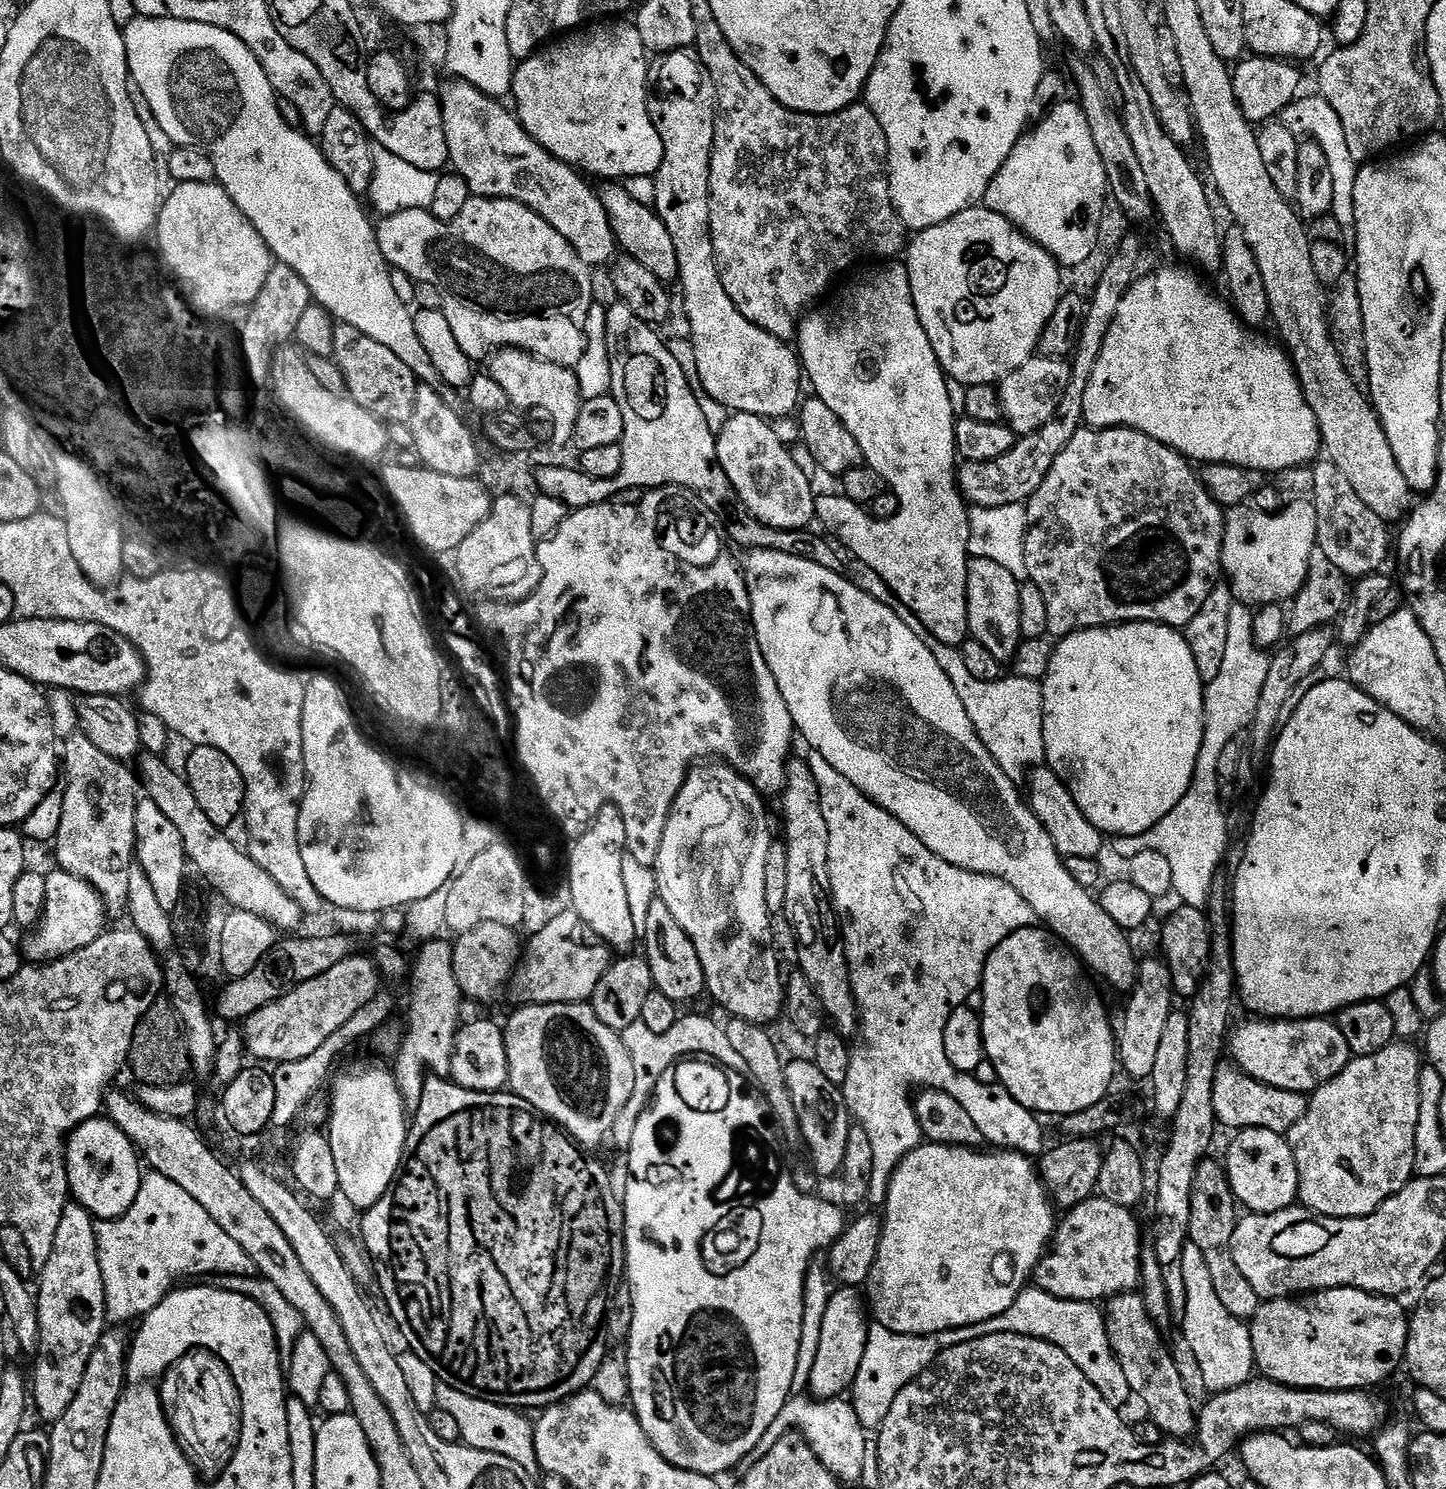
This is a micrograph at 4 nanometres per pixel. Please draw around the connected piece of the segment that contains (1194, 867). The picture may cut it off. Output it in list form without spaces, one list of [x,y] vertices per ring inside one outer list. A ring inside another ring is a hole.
[[[1233,603],[1222,671],[1218,673],[1218,678],[1207,681],[1204,690],[1202,750],[1198,750],[1194,778],[1182,802],[1178,802],[1178,806],[1174,806],[1162,822],[1146,830],[1146,834],[1118,836],[1110,844],[1124,862],[1134,858],[1134,854],[1142,854],[1142,850],[1158,850],[1158,854],[1163,854],[1170,861],[1170,870],[1174,870],[1173,889],[1181,892],[1185,905],[1190,908],[1207,909],[1211,883],[1222,871],[1228,855],[1230,820],[1226,812],[1224,816],[1224,804],[1220,801],[1220,763],[1224,760],[1228,744],[1251,729],[1252,719],[1258,710],[1258,698],[1262,698],[1262,685],[1270,670],[1269,653],[1257,644],[1252,633],[1253,615],[1249,605]]]

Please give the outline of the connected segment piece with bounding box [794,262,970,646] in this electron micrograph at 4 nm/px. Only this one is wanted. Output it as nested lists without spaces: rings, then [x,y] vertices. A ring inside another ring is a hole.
[[[884,262],[876,267],[880,268],[862,273],[845,290],[832,316],[828,312],[809,311],[801,319],[794,340],[798,345],[803,375],[816,391],[813,392],[815,399],[826,402],[826,406],[838,414],[842,426],[854,434],[863,463],[883,478],[896,496],[898,507],[887,520],[877,520],[843,494],[820,494],[816,498],[816,520],[824,523],[823,531],[841,549],[849,548],[855,559],[866,562],[866,566],[870,566],[870,570],[886,582],[893,597],[897,601],[900,599],[924,623],[923,631],[927,635],[938,638],[938,642],[943,644],[960,646],[970,636],[966,594],[970,508],[960,493],[958,483],[958,413],[950,406],[949,377],[934,354],[934,346],[930,346],[930,338],[918,318],[907,263]]]

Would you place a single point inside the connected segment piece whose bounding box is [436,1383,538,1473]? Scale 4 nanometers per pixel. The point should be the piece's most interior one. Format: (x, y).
(484, 1425)

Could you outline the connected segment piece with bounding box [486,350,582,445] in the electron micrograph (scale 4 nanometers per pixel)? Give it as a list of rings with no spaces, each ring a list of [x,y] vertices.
[[[519,350],[497,351],[491,360],[492,365],[486,368],[487,375],[492,376],[502,390],[506,390],[509,405],[516,410],[541,408],[552,419],[553,438],[567,445],[574,434],[574,422],[578,422],[578,410],[582,403],[575,371]]]

